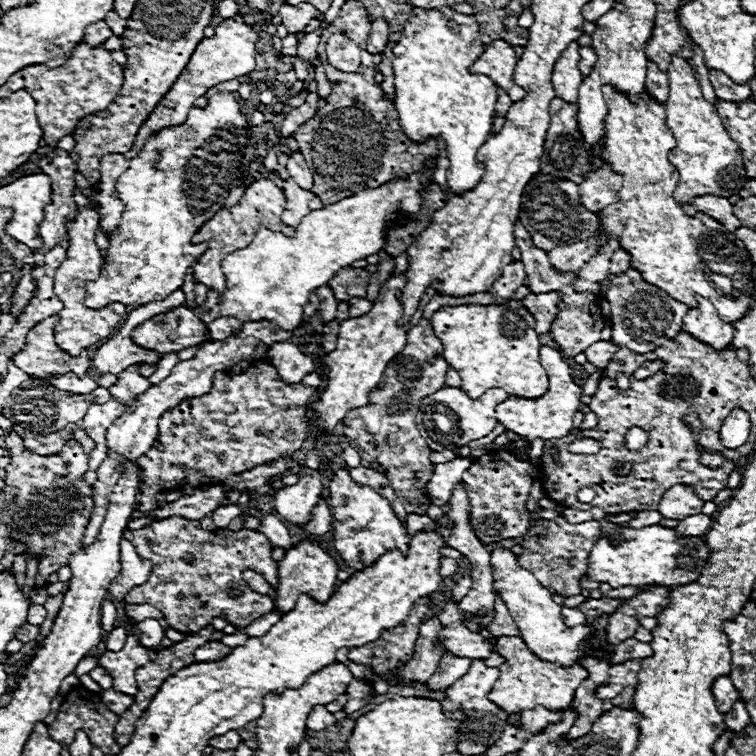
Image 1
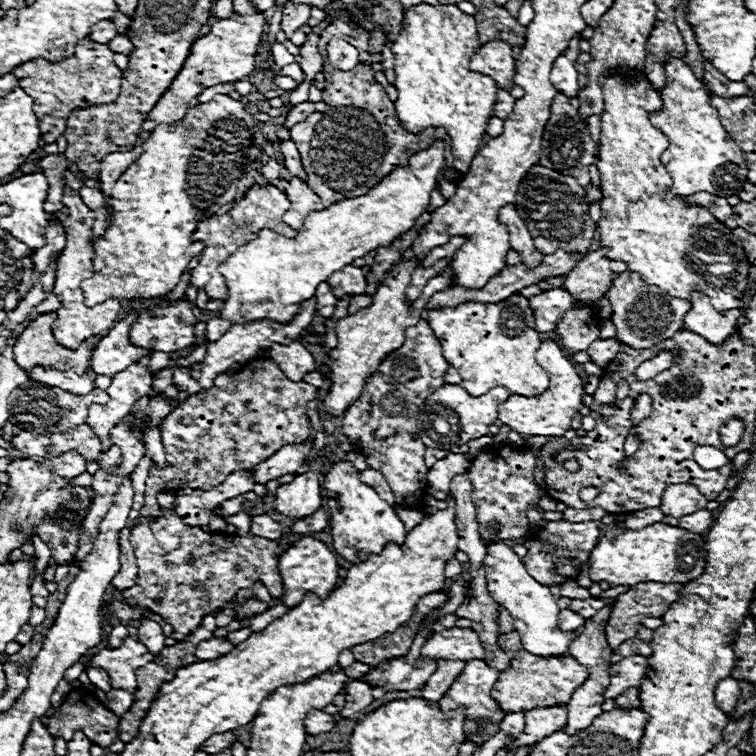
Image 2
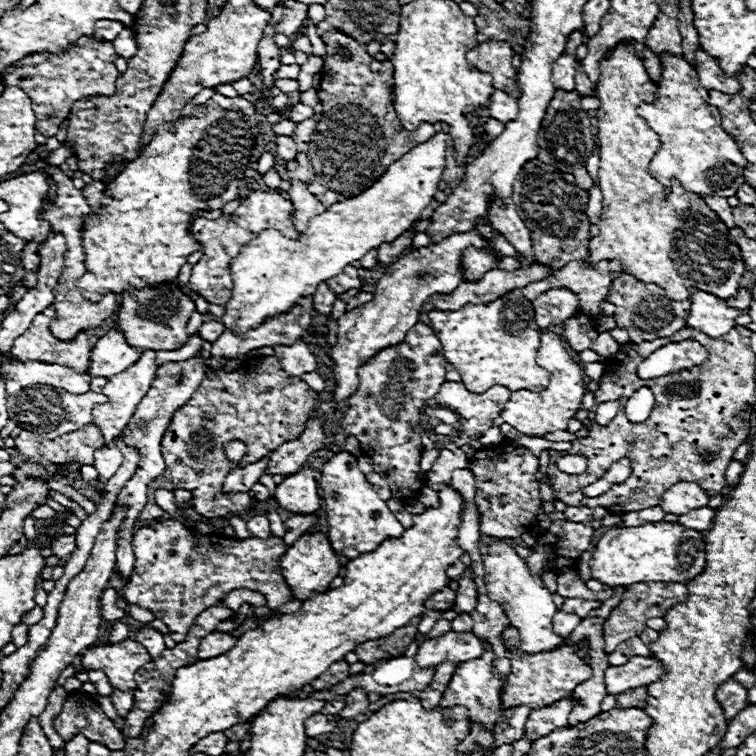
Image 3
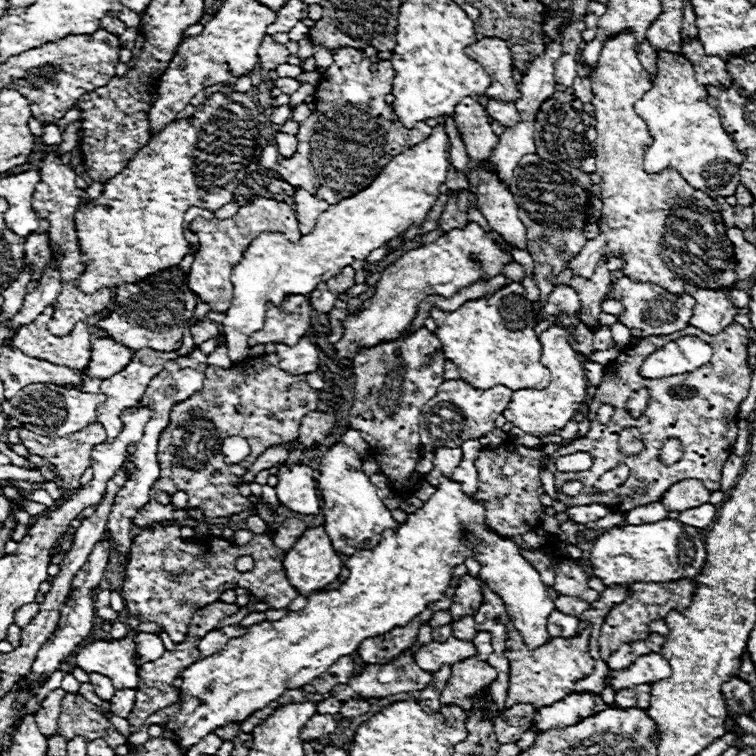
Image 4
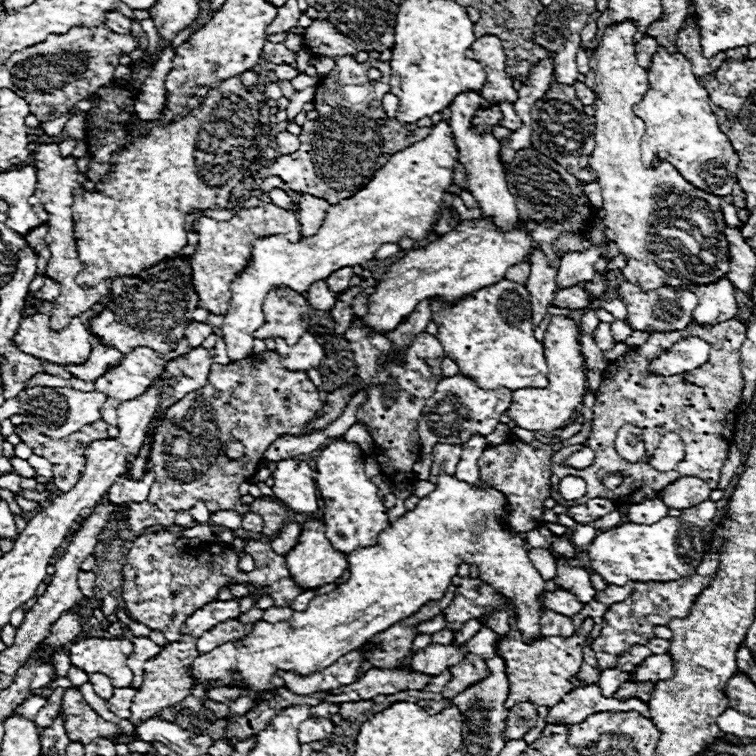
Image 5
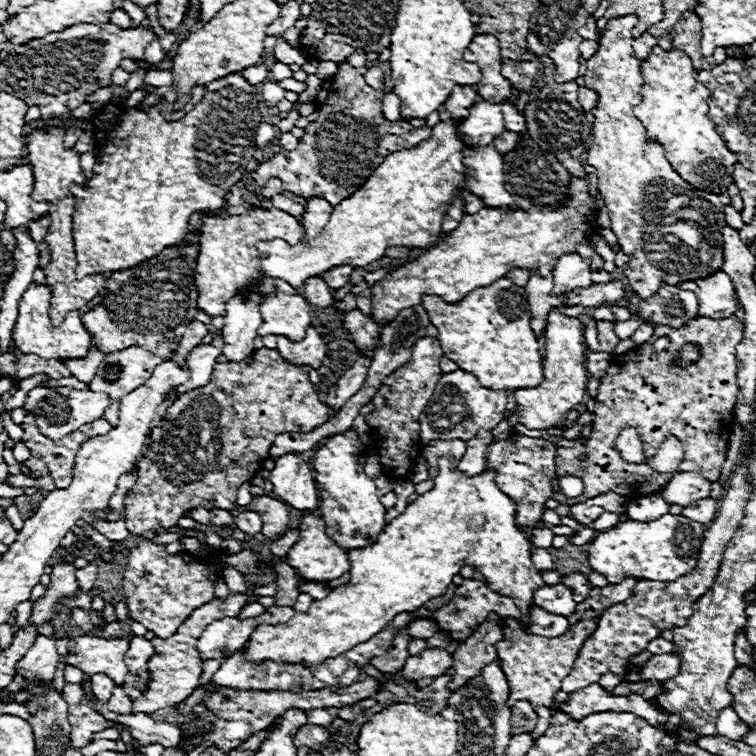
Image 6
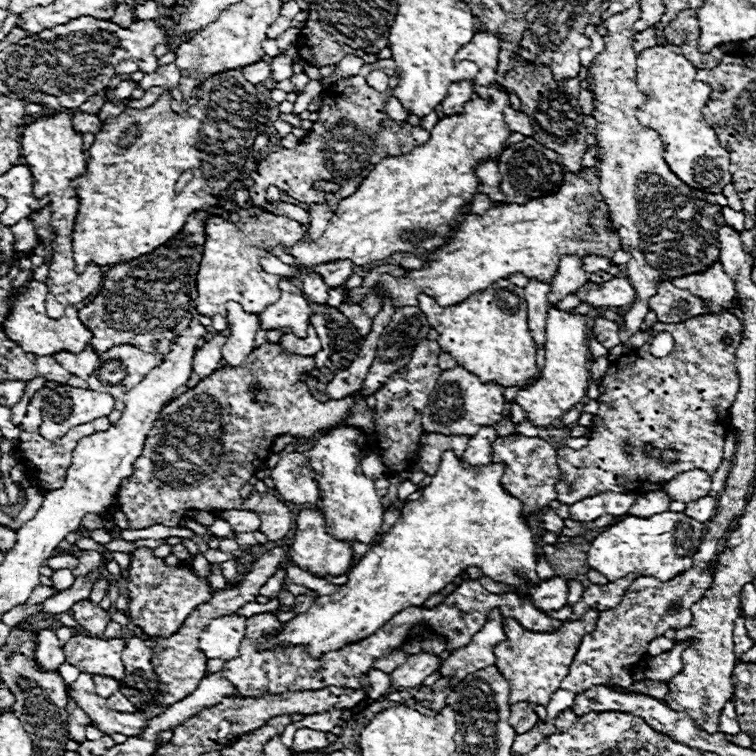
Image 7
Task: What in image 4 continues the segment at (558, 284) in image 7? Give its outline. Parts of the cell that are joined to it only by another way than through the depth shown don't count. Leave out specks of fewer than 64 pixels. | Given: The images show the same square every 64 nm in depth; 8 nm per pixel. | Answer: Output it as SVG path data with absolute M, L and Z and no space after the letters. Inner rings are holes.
M628 32L618 34L610 38L602 54L598 58L596 72L590 76L592 90L594 90L594 116L596 116L596 174L600 176L600 196L602 196L602 216L600 216L600 236L594 240L588 240L584 250L574 260L570 260L566 266L572 268L572 272L578 276L590 278L598 264L598 260L605 254L616 256L624 260L624 276L632 278L634 282L672 282L674 294L684 294L686 284L694 284L698 288L728 288L732 290L736 284L736 258L734 258L734 246L726 236L726 226L720 218L720 212L716 210L710 196L700 192L702 200L670 200L668 198L668 186L670 180L660 180L654 174L644 172L644 150L648 144L654 142L652 134L648 132L646 122L634 112L634 104L652 88L650 74L642 68L640 60L636 58L636 38Z

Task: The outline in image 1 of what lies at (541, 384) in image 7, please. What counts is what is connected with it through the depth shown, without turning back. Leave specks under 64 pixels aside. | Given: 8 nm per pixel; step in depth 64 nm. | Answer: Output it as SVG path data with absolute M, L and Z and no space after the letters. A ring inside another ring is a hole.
M542 346L540 348L540 362L546 368L548 376L550 376L550 388L542 398L518 398L518 396L510 396L508 400L504 400L500 406L496 406L496 420L510 432L522 436L524 440L532 442L536 438L542 440L552 440L552 438L564 438L570 434L572 426L572 418L580 408L580 396L582 390L576 384L576 380L570 374L570 366L564 362L562 354L550 346Z

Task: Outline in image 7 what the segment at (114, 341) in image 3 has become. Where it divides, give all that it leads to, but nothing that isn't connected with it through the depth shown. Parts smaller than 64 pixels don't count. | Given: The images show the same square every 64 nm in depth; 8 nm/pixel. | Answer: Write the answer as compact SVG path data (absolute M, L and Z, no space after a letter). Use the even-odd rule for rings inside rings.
M86 346L84 352L80 354L70 354L70 352L60 352L60 354L54 354L54 358L60 362L60 366L64 366L70 374L82 378L82 380L88 380L94 370L100 366L100 358L98 354L94 352L92 346Z

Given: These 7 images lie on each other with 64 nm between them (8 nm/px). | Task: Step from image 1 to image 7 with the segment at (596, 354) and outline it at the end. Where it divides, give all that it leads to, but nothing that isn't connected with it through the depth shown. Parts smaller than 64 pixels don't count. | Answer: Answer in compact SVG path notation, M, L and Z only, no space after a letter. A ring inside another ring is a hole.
M596 318L592 324L592 334L598 338L600 344L604 344L604 348L614 348L620 344L618 338L618 324L606 318Z

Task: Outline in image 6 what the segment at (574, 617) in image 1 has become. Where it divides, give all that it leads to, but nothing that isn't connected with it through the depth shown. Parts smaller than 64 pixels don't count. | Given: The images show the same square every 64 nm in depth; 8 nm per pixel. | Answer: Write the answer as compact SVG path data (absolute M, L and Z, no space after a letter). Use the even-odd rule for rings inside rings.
M538 606L530 608L530 616L532 616L532 626L528 628L530 634L538 634L538 636L562 636L566 634L570 622L564 616L558 614L548 614L546 610L540 610Z

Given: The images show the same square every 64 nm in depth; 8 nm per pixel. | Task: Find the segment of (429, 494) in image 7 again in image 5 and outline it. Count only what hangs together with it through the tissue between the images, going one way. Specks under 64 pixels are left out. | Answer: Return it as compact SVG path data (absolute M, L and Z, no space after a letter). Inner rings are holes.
M442 470L438 476L436 490L432 494L428 494L426 498L422 498L414 510L406 512L402 518L392 522L384 532L380 532L380 540L376 546L358 548L352 554L348 554L350 578L346 584L340 584L330 594L314 596L304 612L294 612L288 620L282 620L276 624L268 624L268 622L260 620L254 624L252 632L248 636L244 636L242 640L228 642L220 648L212 650L210 654L196 658L196 662L192 664L194 684L206 682L208 688L222 688L222 686L230 688L230 686L236 686L236 684L232 684L234 670L240 672L240 676L242 676L242 684L238 686L242 690L242 694L240 694L240 698L234 698L232 702L226 702L226 704L214 702L214 700L206 698L206 690L204 690L202 700L204 700L206 710L202 714L206 716L206 720L214 722L214 720L222 720L232 714L244 716L258 700L262 700L264 692L276 694L280 688L284 688L284 680L276 674L278 670L286 670L286 672L292 670L302 676L320 672L320 670L328 668L332 662L336 662L340 656L364 646L378 632L384 632L390 626L412 616L426 602L440 600L446 592L446 588L450 586L450 580L456 574L456 568L460 564L476 564L480 570L480 578L488 586L498 590L498 594L502 594L504 598L508 598L514 604L512 616L516 618L516 628L520 630L520 634L524 636L524 640L528 644L542 638L540 616L546 610L546 606L540 602L540 594L544 592L546 582L542 580L538 570L530 564L528 550L524 548L526 542L522 538L518 538L516 534L502 528L500 520L506 516L506 512L508 512L508 508L506 508L504 496L500 492L496 492L492 488L484 490L480 486L470 486Z

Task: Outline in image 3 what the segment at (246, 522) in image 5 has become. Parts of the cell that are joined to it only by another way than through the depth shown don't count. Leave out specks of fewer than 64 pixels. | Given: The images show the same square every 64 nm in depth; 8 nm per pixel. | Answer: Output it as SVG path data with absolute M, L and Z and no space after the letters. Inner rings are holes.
M252 516L248 520L248 530L252 536L258 536L258 538L270 538L272 536L270 520L266 516Z

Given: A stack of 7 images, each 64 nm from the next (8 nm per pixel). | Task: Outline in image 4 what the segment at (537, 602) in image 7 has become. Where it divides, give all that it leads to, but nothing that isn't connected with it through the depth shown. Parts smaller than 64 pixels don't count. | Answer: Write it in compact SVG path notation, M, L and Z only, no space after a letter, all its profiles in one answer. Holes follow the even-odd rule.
M558 596L558 600L554 600L556 610L564 612L564 614L572 614L572 616L580 616L584 610L590 608L588 602L580 600L580 598L572 598L572 596Z

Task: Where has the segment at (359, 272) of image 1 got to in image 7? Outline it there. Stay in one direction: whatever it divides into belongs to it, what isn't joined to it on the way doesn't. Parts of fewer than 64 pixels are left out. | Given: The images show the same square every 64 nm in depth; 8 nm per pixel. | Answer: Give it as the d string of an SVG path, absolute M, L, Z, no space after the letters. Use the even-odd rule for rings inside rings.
M340 260L340 262L324 264L324 266L318 266L316 272L326 280L326 284L330 288L338 288L352 276L352 262Z

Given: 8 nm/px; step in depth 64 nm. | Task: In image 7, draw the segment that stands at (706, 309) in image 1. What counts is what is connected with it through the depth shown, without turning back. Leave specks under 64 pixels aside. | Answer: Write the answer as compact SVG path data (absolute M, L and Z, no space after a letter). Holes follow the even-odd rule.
M720 262L712 264L708 270L700 274L690 274L684 278L674 278L674 286L680 286L684 290L690 290L698 298L704 298L708 306L708 314L722 314L732 308L732 300L736 296L734 282L728 278L728 274L722 270Z

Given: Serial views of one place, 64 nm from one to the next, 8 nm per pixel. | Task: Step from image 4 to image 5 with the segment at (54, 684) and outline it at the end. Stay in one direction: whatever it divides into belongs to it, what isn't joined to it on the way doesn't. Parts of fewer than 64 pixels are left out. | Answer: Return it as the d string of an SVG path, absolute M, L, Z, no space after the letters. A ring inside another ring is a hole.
M32 696L29 699L25 700L20 706L18 706L15 712L34 721L36 714L39 712L40 708L45 705L46 701L47 699L44 697Z

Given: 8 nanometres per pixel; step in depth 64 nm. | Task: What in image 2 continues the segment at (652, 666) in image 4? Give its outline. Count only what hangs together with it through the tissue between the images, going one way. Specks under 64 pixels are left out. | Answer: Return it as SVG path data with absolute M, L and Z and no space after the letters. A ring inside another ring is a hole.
M630 656L618 664L612 664L608 670L610 686L604 690L604 698L616 698L626 688L638 686L646 672L648 672L648 664L644 656Z

